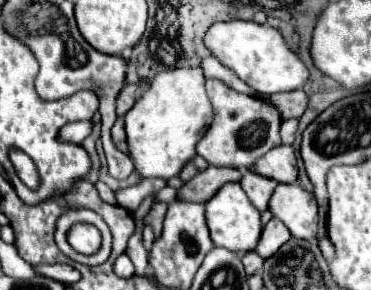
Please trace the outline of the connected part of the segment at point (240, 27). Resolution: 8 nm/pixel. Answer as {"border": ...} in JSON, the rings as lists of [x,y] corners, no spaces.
{"border":[[[232,19],[226,23],[214,23],[210,25],[210,31],[206,31],[204,45],[224,67],[232,69],[244,83],[248,83],[260,95],[294,91],[302,87],[308,79],[306,65],[298,59],[298,55],[294,55],[286,47],[280,31],[258,25],[254,21]]]}

